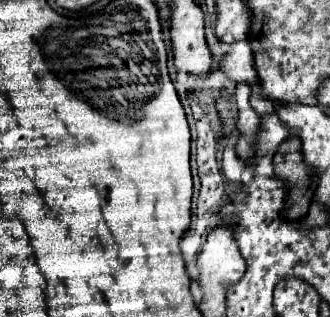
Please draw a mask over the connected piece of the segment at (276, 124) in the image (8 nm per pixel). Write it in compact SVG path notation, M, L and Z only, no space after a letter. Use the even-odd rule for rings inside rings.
M276 114L264 116L262 120L264 120L264 122L262 122L262 128L260 128L260 132L258 132L256 146L254 146L254 150L256 150L256 160L254 160L254 162L258 162L258 160L260 160L262 156L266 156L268 152L276 150L276 148L280 146L280 142L290 136L286 124L280 122L280 118L278 118Z

